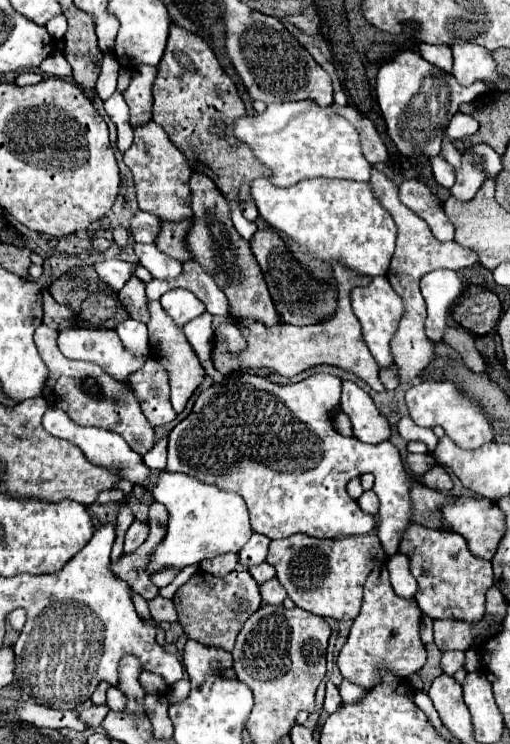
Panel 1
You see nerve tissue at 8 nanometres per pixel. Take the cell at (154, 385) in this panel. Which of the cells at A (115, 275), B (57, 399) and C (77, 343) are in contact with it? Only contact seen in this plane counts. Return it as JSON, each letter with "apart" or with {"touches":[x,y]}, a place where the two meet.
{"A":"apart","B":{"touches":[140,405]},"C":{"touches":[135,370]}}

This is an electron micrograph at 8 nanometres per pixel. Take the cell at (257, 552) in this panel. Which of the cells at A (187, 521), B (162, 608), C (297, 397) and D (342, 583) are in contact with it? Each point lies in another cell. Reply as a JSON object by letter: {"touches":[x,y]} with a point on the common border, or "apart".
{"A":{"touches":[246,542]},"B":"apart","C":{"touches":[263,534]},"D":{"touches":[267,550]}}

